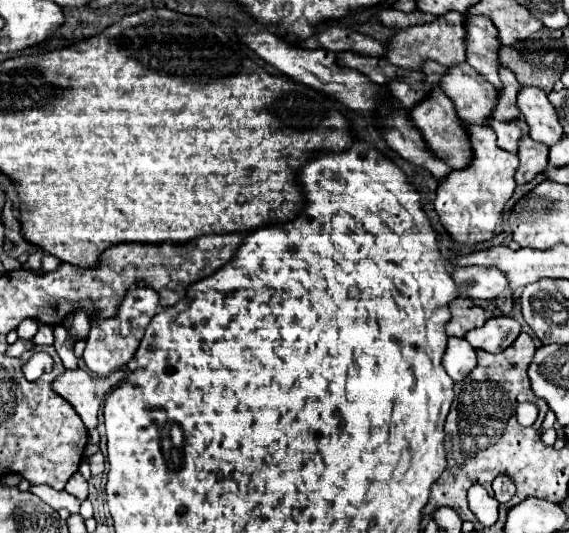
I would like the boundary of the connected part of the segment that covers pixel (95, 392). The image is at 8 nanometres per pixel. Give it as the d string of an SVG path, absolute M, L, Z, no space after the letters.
M69 369L53 381L53 389L73 405L87 429L95 429L101 401L125 379L125 375L125 369L117 369L105 377L93 377L83 369Z

